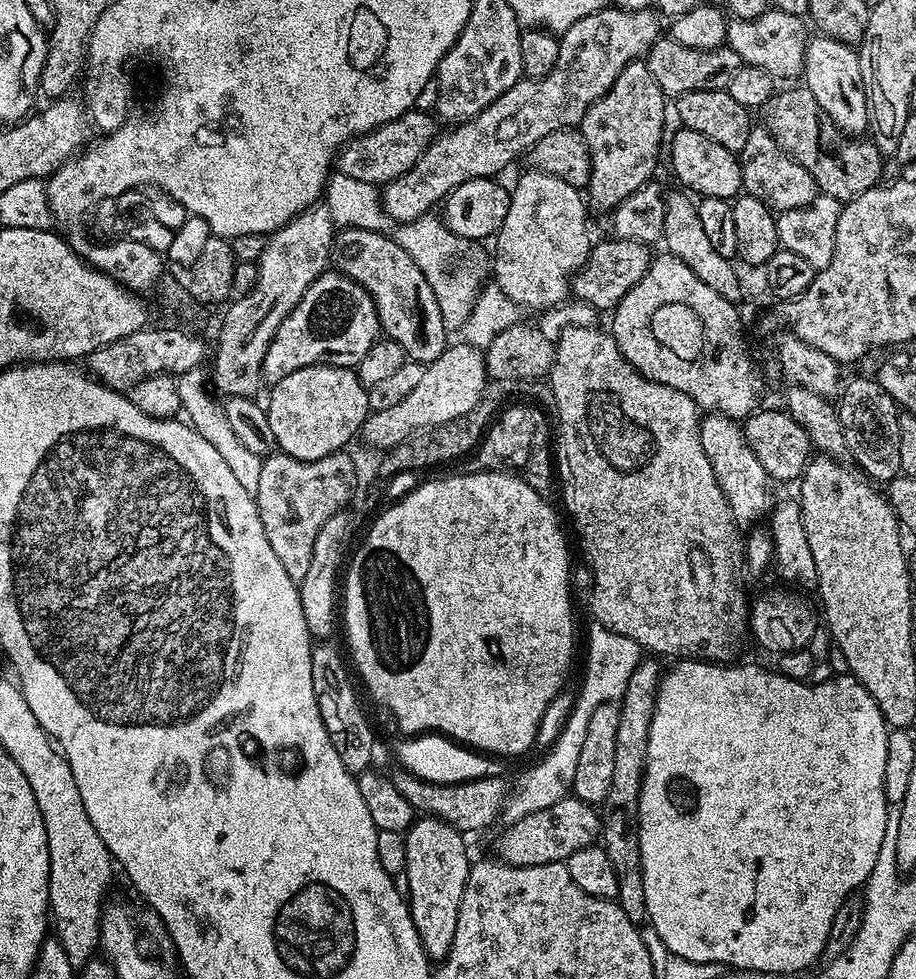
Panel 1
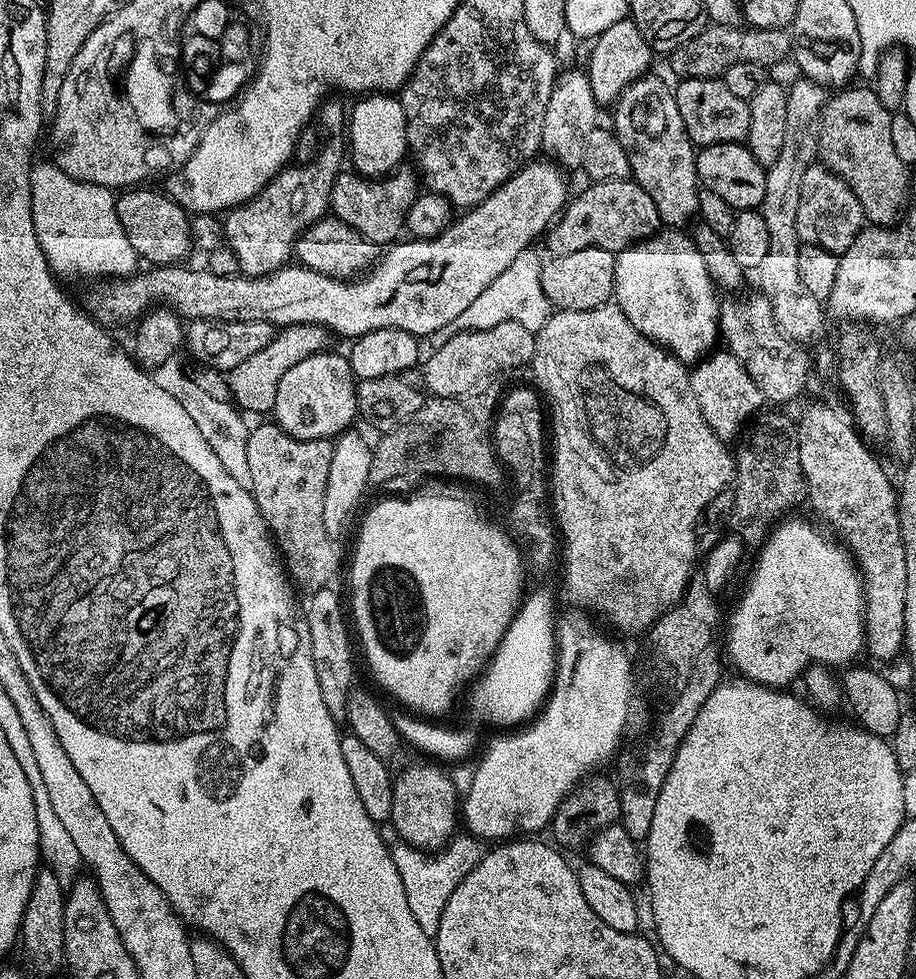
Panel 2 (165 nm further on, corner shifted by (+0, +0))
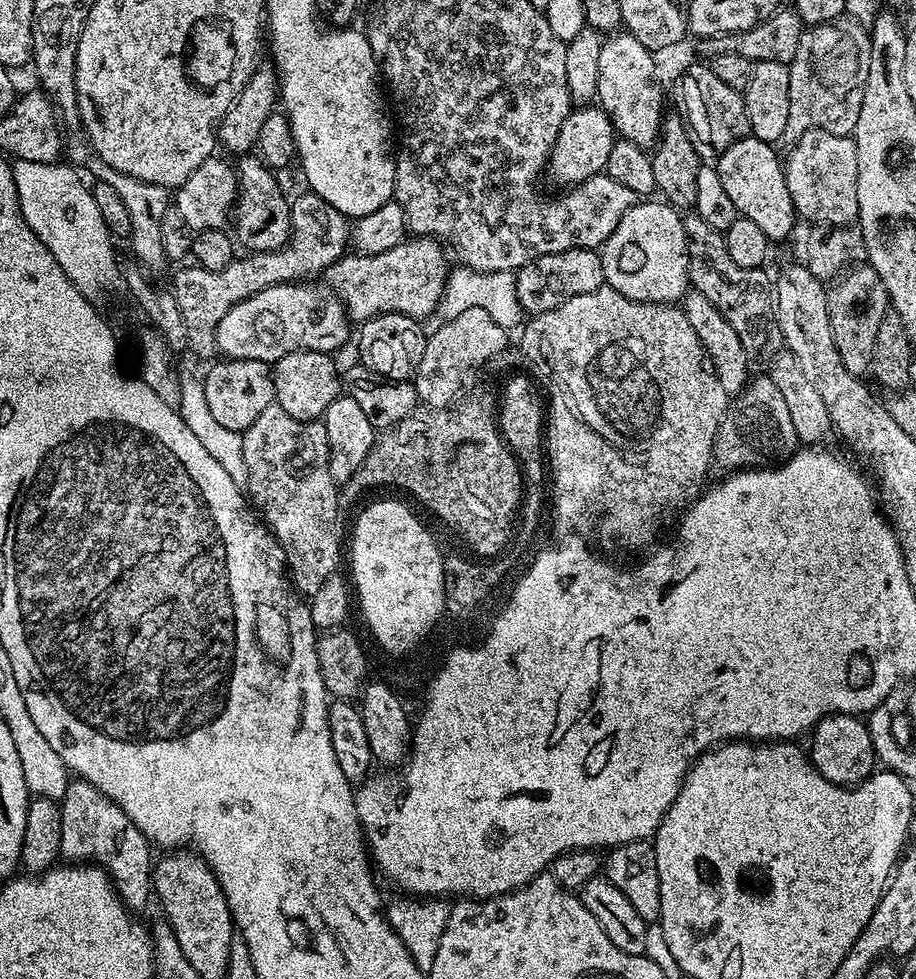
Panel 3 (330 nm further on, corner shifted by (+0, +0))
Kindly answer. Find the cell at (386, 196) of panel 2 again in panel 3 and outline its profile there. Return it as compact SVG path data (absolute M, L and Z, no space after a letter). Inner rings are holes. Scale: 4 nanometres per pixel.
M304 190L301 196L300 194L301 192L291 201L292 233L287 244L283 248L268 252L268 260L256 260L256 268L252 268L252 272L256 272L256 280L248 284L248 293L251 296L271 284L300 282L308 278L304 276L312 276L315 272L316 275L323 273L325 268L345 255L347 248L344 247L349 247L349 217L336 210L316 192ZM268 272L272 272L272 283L268 280Z

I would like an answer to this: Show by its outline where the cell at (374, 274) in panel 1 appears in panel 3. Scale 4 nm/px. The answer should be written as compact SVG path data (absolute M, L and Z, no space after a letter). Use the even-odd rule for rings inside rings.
M244 154L239 157L240 161L235 161L236 179L238 181L238 199L234 209L234 224L236 220L236 232L234 236L241 245L248 247L249 253L273 252L283 248L287 244L292 233L292 205L289 197L279 188L276 181L276 173L269 168L259 155Z

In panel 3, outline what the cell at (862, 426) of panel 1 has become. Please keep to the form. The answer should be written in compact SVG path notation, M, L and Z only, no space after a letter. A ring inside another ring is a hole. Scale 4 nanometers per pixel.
M861 262L845 271L831 281L826 288L826 314L830 318L830 330L834 338L834 346L838 346L838 358L842 358L842 366L850 370L850 374L863 377L872 367L872 351L874 337L878 334L878 322L882 322L885 313L890 310L886 286L882 286L882 278L867 262Z

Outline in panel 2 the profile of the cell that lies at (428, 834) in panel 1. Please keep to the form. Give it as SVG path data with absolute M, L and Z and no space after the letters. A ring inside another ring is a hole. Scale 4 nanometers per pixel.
M424 762L428 764L408 764L404 769L399 773L398 771L395 773L394 779L392 781L392 785L394 786L394 810L392 811L392 818L390 821L390 827L393 828L394 831L397 832L399 839L406 844L413 844L416 848L420 849L421 852L439 852L441 848L444 847L445 844L448 843L449 840L452 839L453 836L457 835L458 828L456 828L456 820L458 824L458 796L456 800L456 784L451 780L450 777L447 776L446 773L443 772L441 765L436 762Z

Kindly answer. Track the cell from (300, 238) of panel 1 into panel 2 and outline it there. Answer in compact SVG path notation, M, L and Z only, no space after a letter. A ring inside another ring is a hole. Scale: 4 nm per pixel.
M325 99L320 105L315 117L315 123L320 123L320 153L316 157L305 159L297 168L285 167L269 182L252 200L239 204L223 217L224 238L227 247L238 254L240 271L246 276L265 276L277 272L293 259L296 251L296 240L316 220L323 220L329 211L330 190L334 186L334 178L342 170L340 155L346 152L346 104L340 100Z

